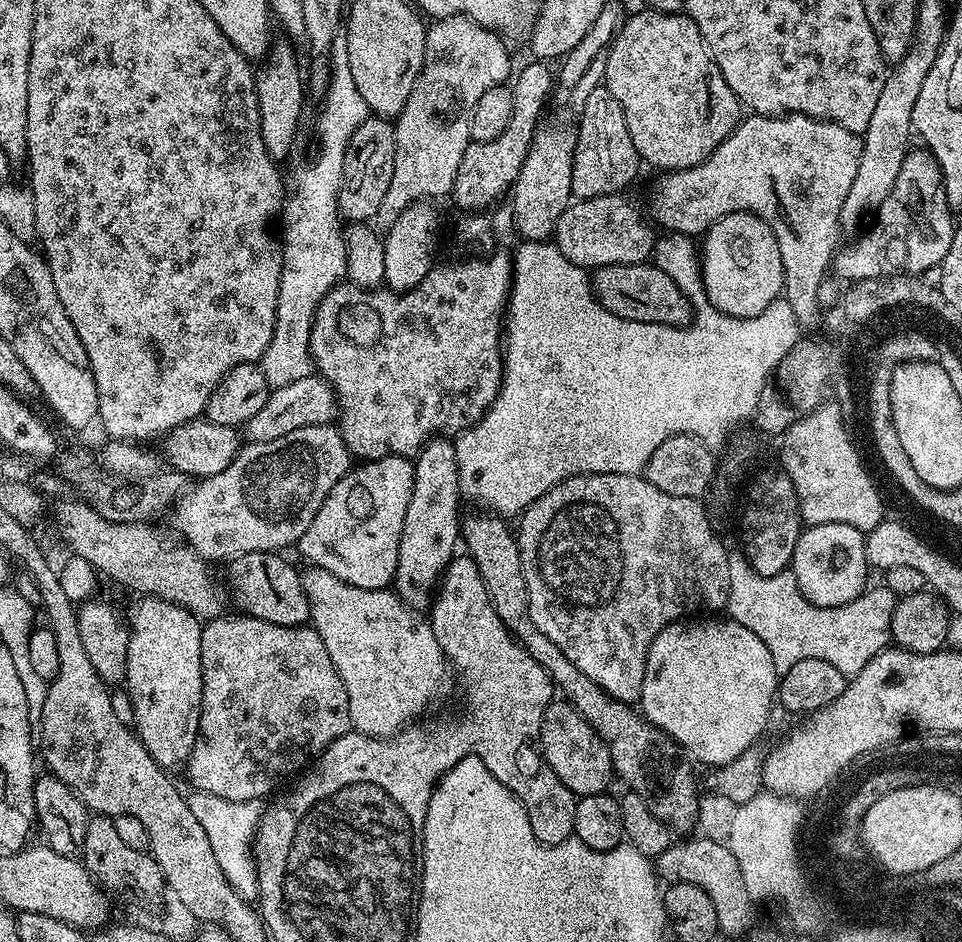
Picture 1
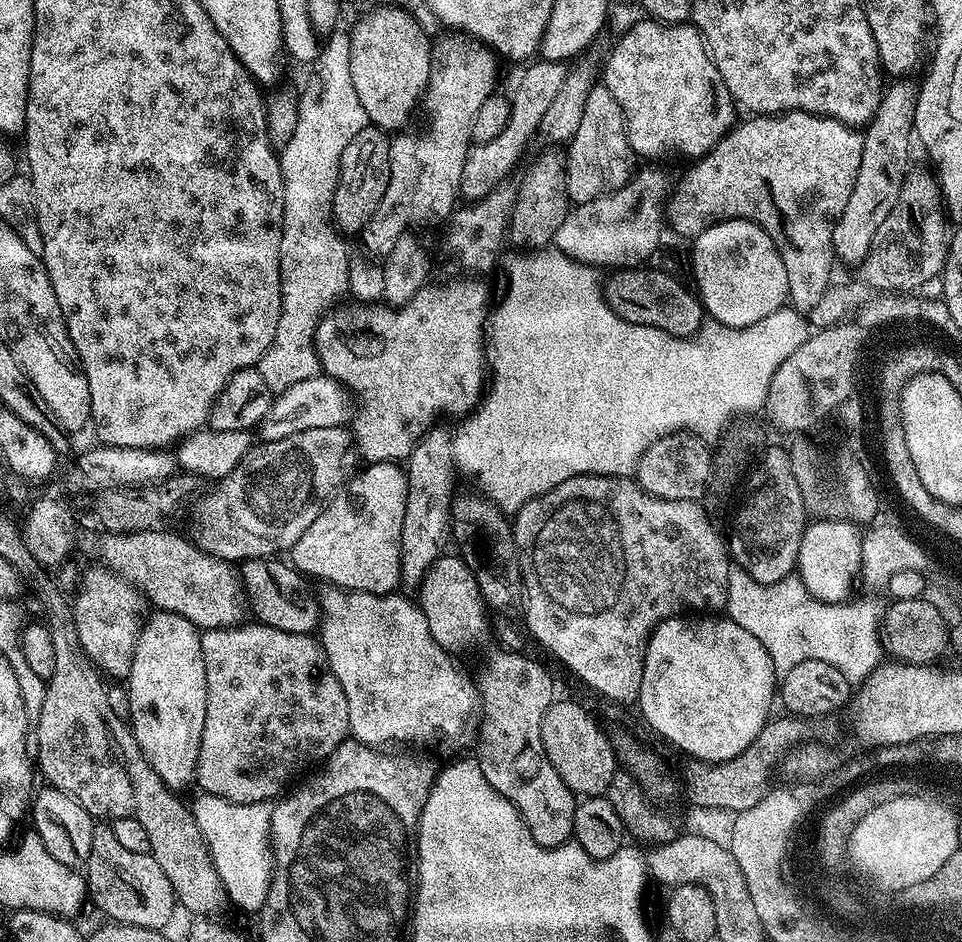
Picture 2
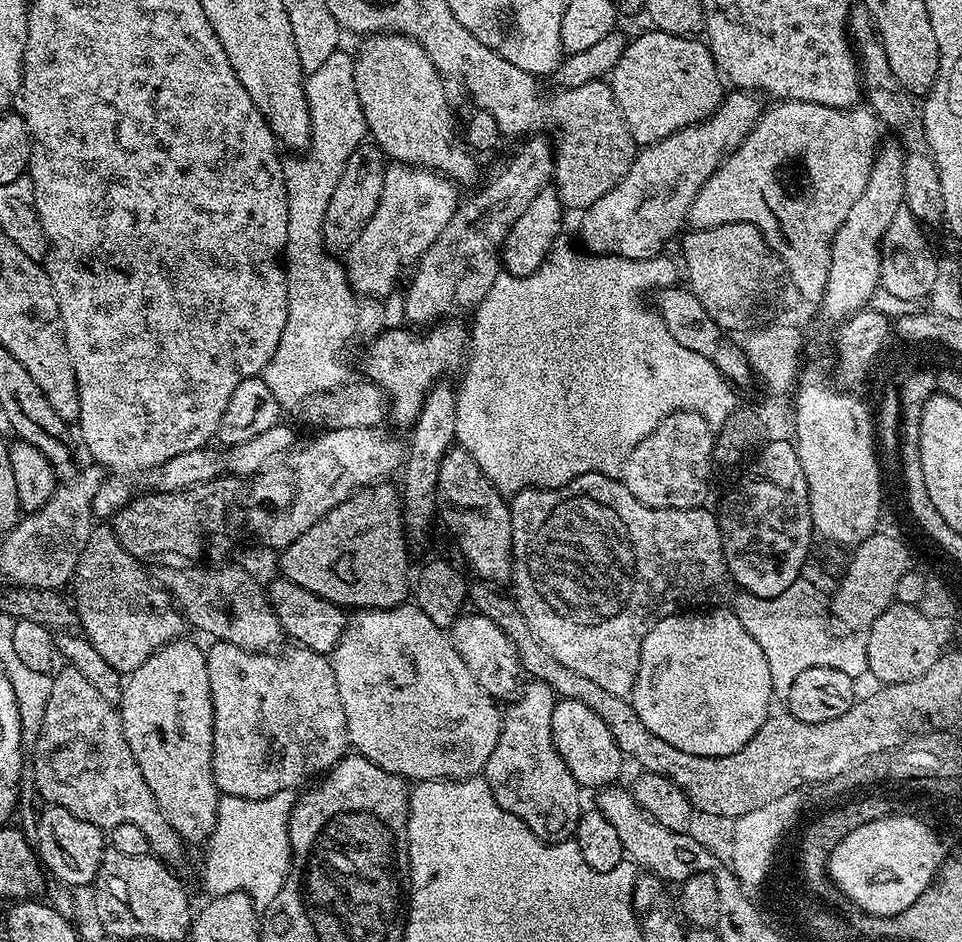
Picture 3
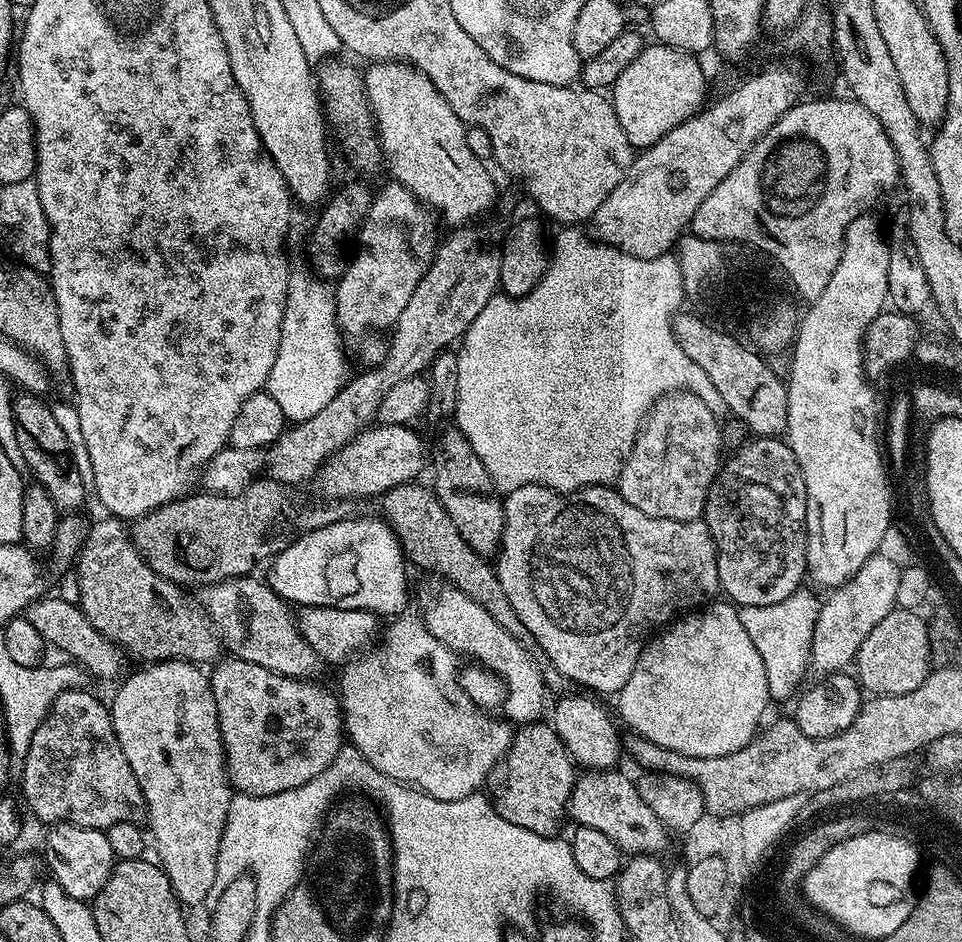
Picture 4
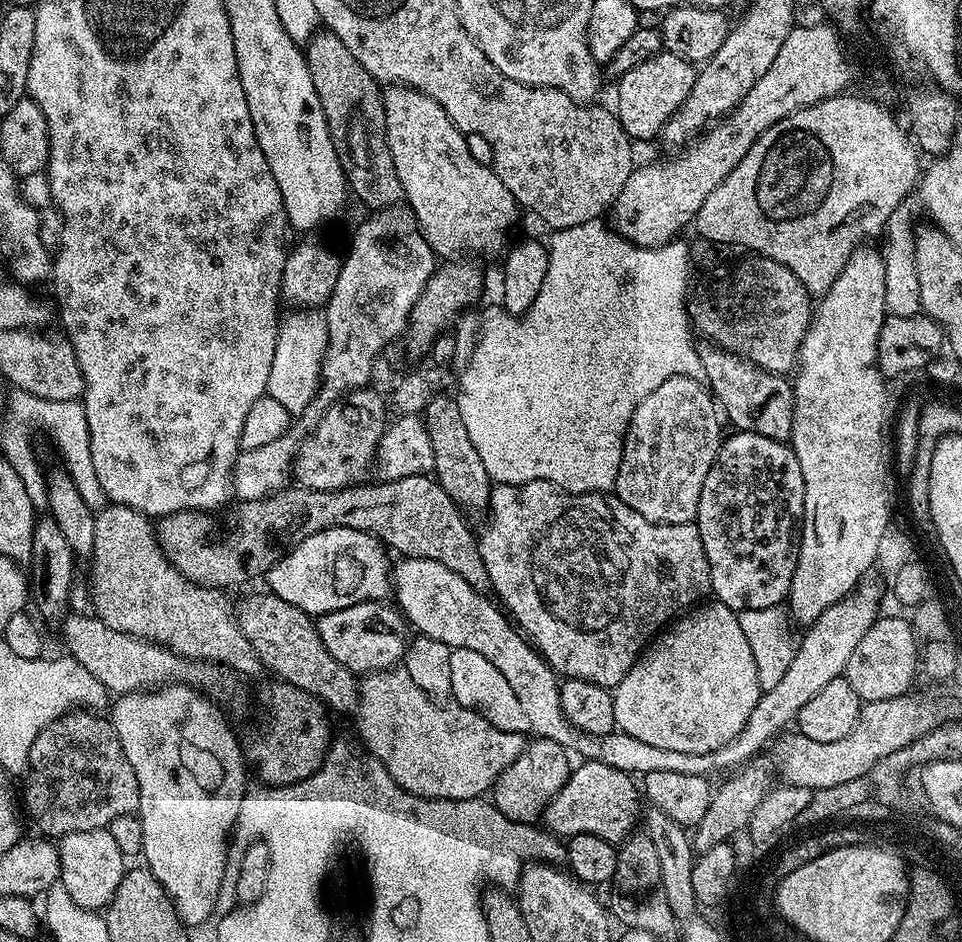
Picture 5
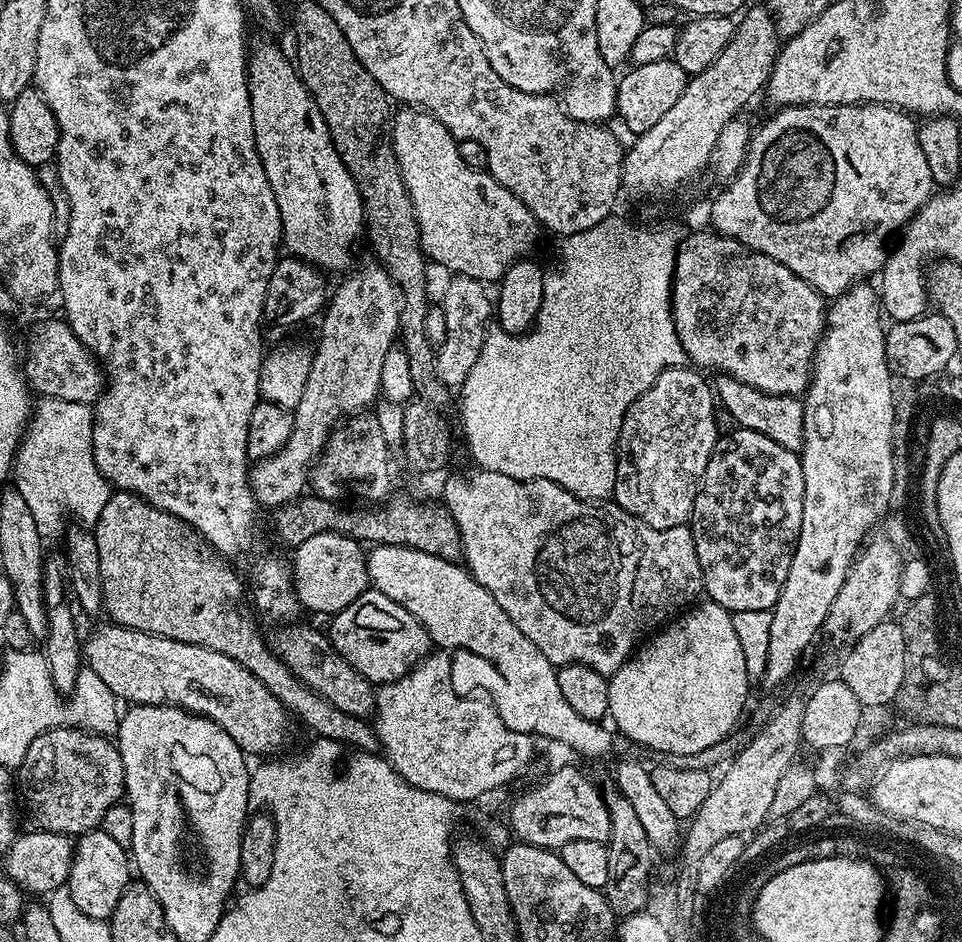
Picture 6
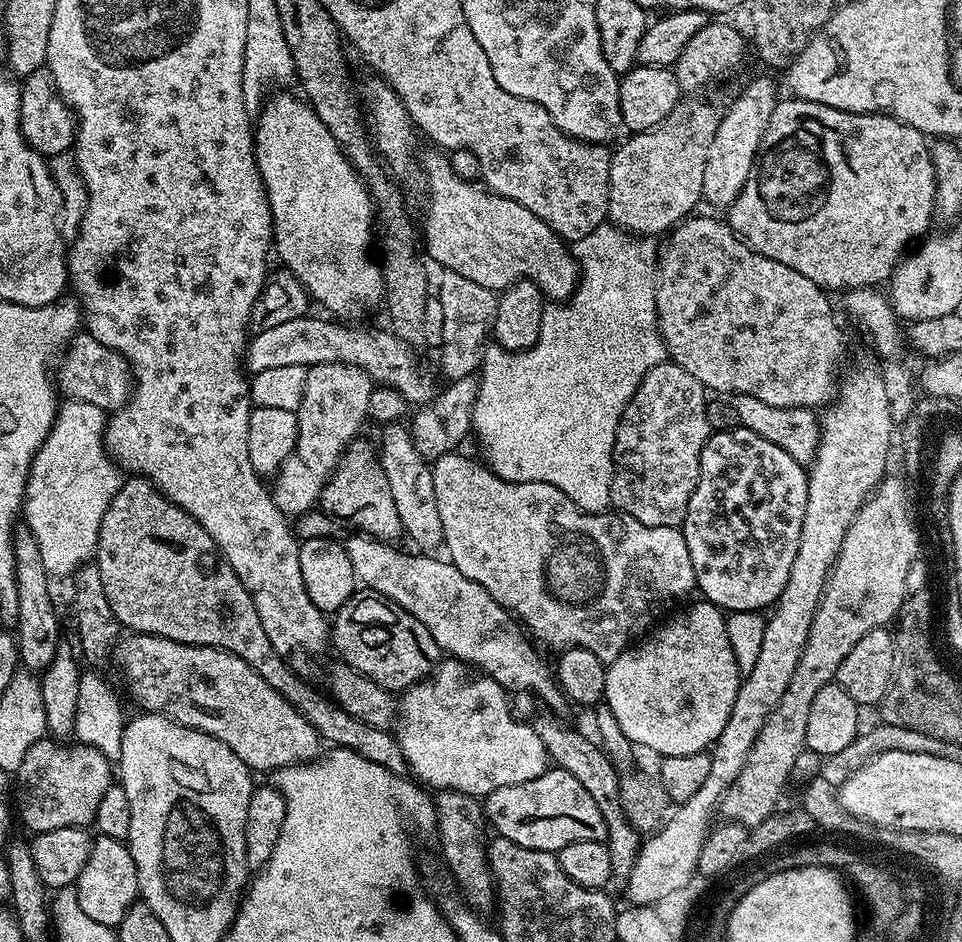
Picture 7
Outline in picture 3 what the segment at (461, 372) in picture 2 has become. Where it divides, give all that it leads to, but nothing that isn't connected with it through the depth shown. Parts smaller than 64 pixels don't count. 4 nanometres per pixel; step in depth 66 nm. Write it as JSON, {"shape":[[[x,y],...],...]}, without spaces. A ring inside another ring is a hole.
{"shape":[[[448,318],[433,323],[427,330],[413,330],[408,326],[385,328],[380,332],[381,336],[365,350],[364,372],[368,375],[365,377],[383,388],[390,397],[390,420],[398,427],[411,429],[433,384],[443,381],[451,368],[461,367],[462,353],[469,343],[470,332],[458,321]]]}

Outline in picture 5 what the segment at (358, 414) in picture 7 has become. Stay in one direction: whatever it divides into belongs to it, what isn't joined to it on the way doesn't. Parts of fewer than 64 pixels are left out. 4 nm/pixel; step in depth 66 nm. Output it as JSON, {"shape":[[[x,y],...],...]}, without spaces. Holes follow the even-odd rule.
{"shape":[[[393,206],[373,211],[356,228],[352,236],[352,249],[348,256],[343,257],[338,274],[338,283],[334,285],[334,294],[330,294],[328,303],[323,309],[328,327],[328,345],[324,355],[324,365],[320,371],[320,387],[316,396],[306,406],[306,410],[295,417],[294,426],[278,442],[270,442],[267,446],[245,448],[236,458],[236,465],[232,467],[232,491],[237,501],[264,500],[270,494],[289,487],[293,479],[292,464],[296,461],[296,451],[300,448],[300,441],[315,427],[322,418],[324,411],[332,407],[341,398],[347,397],[349,392],[361,389],[369,383],[372,371],[376,368],[376,359],[382,356],[385,348],[393,341],[399,341],[405,335],[408,327],[408,316],[411,308],[418,302],[419,295],[427,286],[432,273],[438,267],[438,257],[426,238],[420,233],[416,225],[416,217],[407,206]]]}

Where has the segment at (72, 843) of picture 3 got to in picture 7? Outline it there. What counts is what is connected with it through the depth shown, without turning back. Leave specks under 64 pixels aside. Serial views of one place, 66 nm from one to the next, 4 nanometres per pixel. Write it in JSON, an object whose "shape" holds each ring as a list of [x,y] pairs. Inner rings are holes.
{"shape":[[[97,835],[92,841],[90,858],[86,858],[86,866],[82,866],[82,874],[76,879],[74,887],[78,903],[89,918],[94,918],[94,922],[102,922],[102,926],[119,926],[140,895],[138,870],[134,866],[134,858],[127,843]]]}

